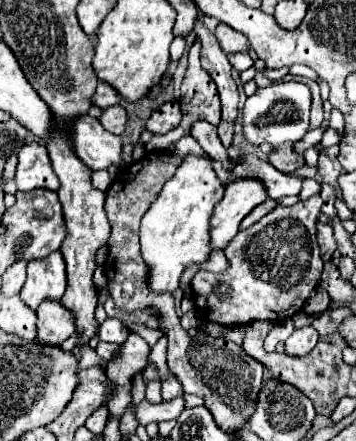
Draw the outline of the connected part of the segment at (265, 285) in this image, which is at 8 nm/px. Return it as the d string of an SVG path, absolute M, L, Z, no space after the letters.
M312 196L294 206L276 206L256 224L252 224L246 230L240 230L236 238L232 238L226 246L226 258L230 260L230 268L226 270L226 274L212 274L200 270L192 278L192 292L200 316L204 316L206 320L220 322L224 326L230 324L234 326L234 324L250 324L248 320L280 322L298 314L310 292L318 286L324 266L316 238L316 218L320 214L320 206L322 206L320 196Z

